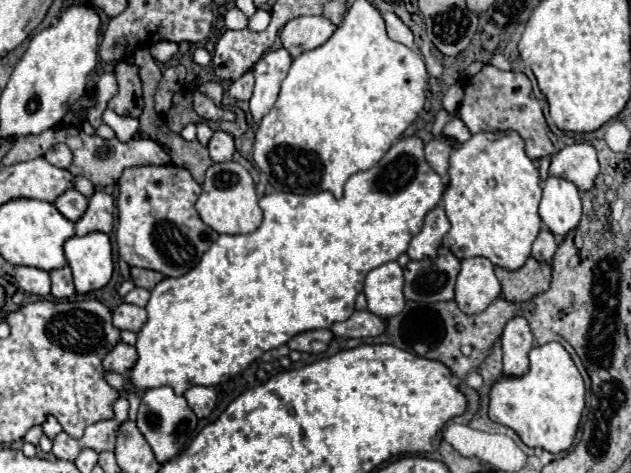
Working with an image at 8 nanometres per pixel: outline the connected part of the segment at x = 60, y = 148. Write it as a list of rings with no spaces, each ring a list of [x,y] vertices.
[[[56,145],[56,147],[52,147],[50,151],[46,151],[44,159],[46,159],[48,163],[56,165],[56,167],[66,169],[66,167],[72,163],[72,153],[70,153],[70,149],[68,149],[66,145]]]

